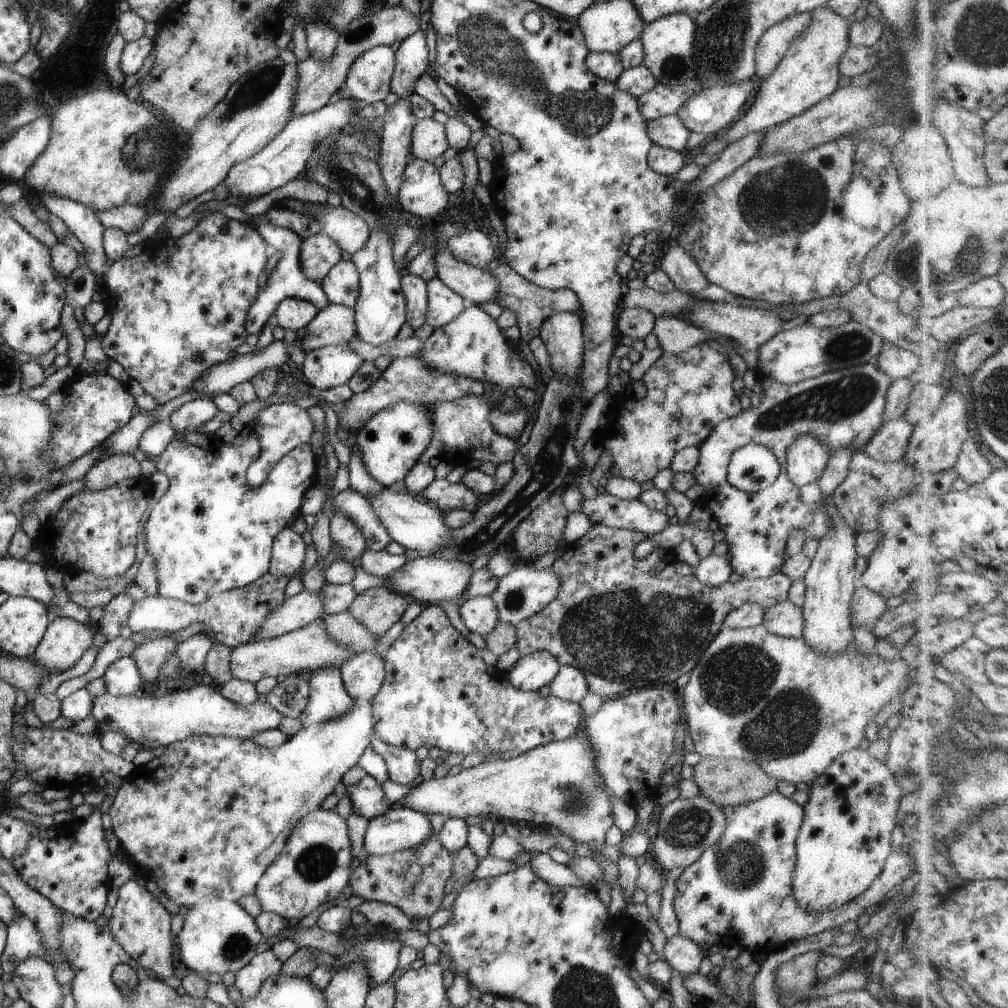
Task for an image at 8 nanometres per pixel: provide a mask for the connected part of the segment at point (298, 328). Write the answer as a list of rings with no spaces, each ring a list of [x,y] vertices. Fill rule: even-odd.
[[[297,298],[284,299],[274,312],[274,323],[286,330],[301,333],[305,326],[318,314],[312,302]]]

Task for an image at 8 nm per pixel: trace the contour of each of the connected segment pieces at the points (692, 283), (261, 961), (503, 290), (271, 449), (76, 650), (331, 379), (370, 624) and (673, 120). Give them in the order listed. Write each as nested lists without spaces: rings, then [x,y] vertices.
[[[680,245],[672,247],[661,257],[659,268],[673,280],[676,288],[684,290],[685,293],[698,292],[699,290],[707,287],[710,283],[704,276],[702,270],[700,270],[696,259],[689,252],[686,252]]]
[[[272,949],[256,953],[244,968],[235,973],[233,987],[236,988],[236,996],[244,999],[256,996],[258,989],[269,976],[281,972],[282,965]]]
[[[507,263],[497,265],[490,269],[492,276],[498,281],[499,291],[495,292],[495,300],[503,310],[512,310],[517,316],[517,326],[520,329],[520,341],[530,342],[539,336],[540,325],[548,317],[556,313],[574,313],[582,309],[578,296],[570,289],[550,290],[542,288],[517,272],[514,272]]]
[[[281,403],[269,405],[260,410],[252,421],[243,430],[243,435],[246,432],[254,431],[260,437],[260,456],[248,467],[246,476],[247,483],[252,488],[258,488],[267,479],[267,474],[270,469],[283,457],[288,454],[293,448],[299,447],[300,444],[310,443],[310,436],[314,430],[314,424],[306,410],[293,405],[292,403]]]
[[[66,617],[52,618],[46,632],[37,644],[33,659],[50,673],[72,668],[82,654],[92,647],[94,635],[88,626]]]
[[[348,343],[326,345],[306,352],[301,372],[310,387],[323,391],[347,383],[362,361]]]
[[[379,586],[356,595],[347,611],[372,634],[380,637],[401,620],[412,602],[413,598],[408,595],[404,596]]]
[[[674,114],[649,120],[647,133],[653,143],[686,153],[685,146],[691,130]]]

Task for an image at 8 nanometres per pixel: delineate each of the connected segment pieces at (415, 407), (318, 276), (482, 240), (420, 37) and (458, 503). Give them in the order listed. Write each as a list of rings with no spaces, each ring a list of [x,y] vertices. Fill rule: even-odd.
[[[400,401],[377,412],[356,434],[356,448],[368,474],[383,487],[405,480],[408,471],[427,450],[433,435],[433,422],[429,405]]]
[[[324,233],[301,240],[299,266],[308,280],[321,282],[332,266],[341,260],[342,249]]]
[[[480,229],[465,230],[446,241],[450,252],[458,260],[479,269],[488,269],[496,254],[496,246],[494,246],[492,238]]]
[[[421,28],[405,38],[395,52],[391,92],[399,97],[408,97],[414,93],[415,82],[428,70],[429,60],[425,29]]]
[[[434,479],[434,482],[422,494],[431,504],[443,512],[466,509],[468,512],[474,513],[483,502],[483,498],[465,484],[451,483],[446,479]]]

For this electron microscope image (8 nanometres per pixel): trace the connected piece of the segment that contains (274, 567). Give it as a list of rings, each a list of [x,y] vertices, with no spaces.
[[[289,526],[283,528],[274,537],[268,573],[289,578],[295,576],[303,566],[305,554],[302,535]]]

